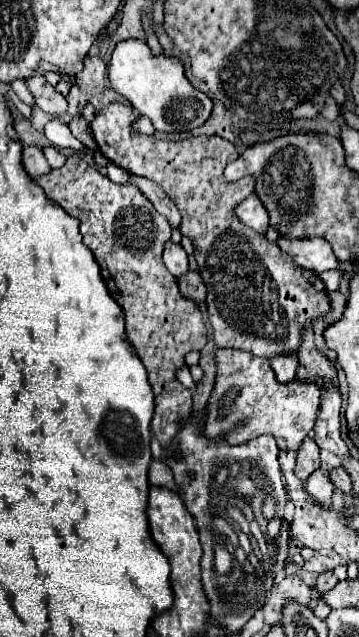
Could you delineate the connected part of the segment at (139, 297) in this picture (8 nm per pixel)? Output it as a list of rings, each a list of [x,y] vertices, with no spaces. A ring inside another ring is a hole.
[[[78,155],[68,157],[64,167],[54,169],[50,175],[38,177],[34,181],[44,189],[48,199],[58,203],[68,215],[80,221],[84,243],[94,253],[98,265],[102,267],[100,273],[110,295],[126,315],[126,337],[148,371],[148,383],[154,391],[152,433],[158,437],[162,447],[174,447],[174,435],[178,433],[178,427],[182,427],[182,421],[192,411],[192,393],[174,379],[174,373],[178,367],[184,365],[184,355],[188,351],[194,349],[200,351],[206,345],[206,327],[196,303],[182,297],[182,293],[178,291],[176,277],[170,275],[170,271],[166,271],[166,265],[162,263],[162,247],[166,239],[170,239],[170,223],[166,221],[166,217],[154,211],[150,203],[146,203],[146,197],[132,183],[124,185],[112,183],[106,175],[96,171]]]

